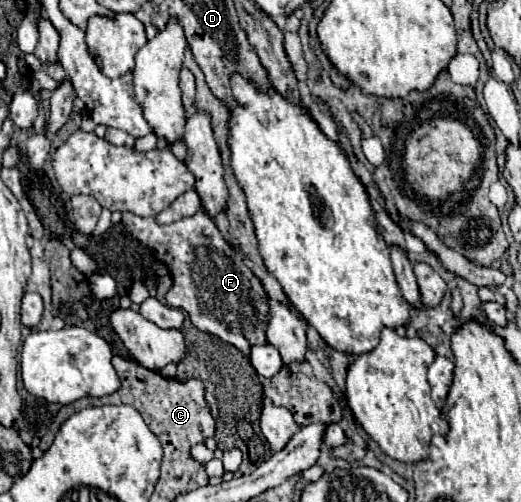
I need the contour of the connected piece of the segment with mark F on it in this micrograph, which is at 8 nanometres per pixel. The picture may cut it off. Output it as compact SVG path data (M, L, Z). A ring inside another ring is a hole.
M124 212L122 224L136 240L140 240L140 244L154 252L160 264L168 268L174 280L166 294L168 306L186 310L198 330L234 344L246 356L252 346L266 344L270 298L262 282L234 254L232 246L224 240L206 212L196 212L194 216L166 226L156 224L154 218L140 218L132 212Z

